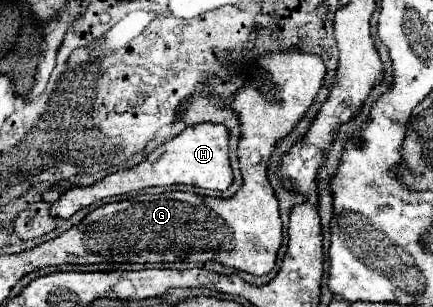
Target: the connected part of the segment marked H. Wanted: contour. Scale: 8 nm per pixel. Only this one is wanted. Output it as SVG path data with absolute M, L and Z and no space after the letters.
M201 122L195 126L187 126L183 132L179 132L169 142L159 144L137 166L113 172L91 186L69 188L67 192L61 194L59 200L51 202L49 214L55 218L71 218L79 208L101 202L103 198L109 198L109 196L127 194L127 192L141 190L147 186L187 184L187 186L199 186L199 188L209 188L209 190L227 190L231 186L231 180L233 180L227 148L229 148L229 136L227 136L227 128L223 128L223 124Z

